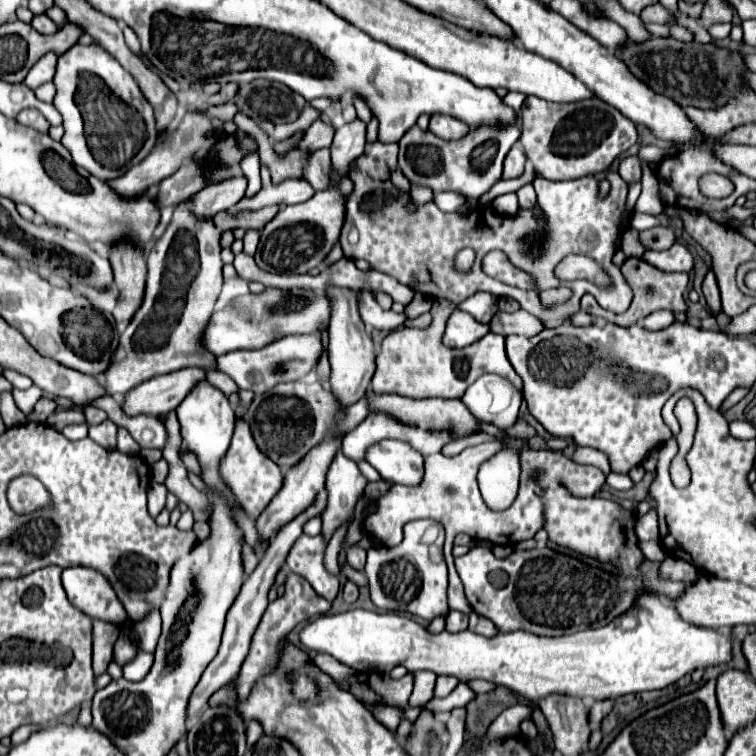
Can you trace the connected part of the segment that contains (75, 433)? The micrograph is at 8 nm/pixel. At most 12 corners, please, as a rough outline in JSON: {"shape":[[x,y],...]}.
{"shape":[[69,424],[61,432],[69,440],[87,436],[85,424]]}

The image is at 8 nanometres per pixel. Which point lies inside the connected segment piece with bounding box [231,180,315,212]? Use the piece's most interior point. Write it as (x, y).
(288, 192)

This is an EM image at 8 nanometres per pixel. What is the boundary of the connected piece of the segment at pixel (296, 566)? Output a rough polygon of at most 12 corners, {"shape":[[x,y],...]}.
{"shape":[[303,534],[287,566],[325,600],[335,600],[339,578],[323,566],[325,542]]}

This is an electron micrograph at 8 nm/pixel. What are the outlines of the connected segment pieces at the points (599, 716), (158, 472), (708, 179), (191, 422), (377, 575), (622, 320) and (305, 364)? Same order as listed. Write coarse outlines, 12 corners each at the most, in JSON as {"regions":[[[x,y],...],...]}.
{"regions":[[[611,700],[589,704],[589,724],[599,722],[609,714]],[[165,458],[151,466],[153,480],[163,484],[169,474]],[[719,174],[701,176],[701,192],[725,198],[733,192],[729,178]],[[205,380],[177,406],[203,480],[239,506],[219,476],[235,412]],[[405,524],[371,548],[365,576],[381,610],[445,616],[445,530]],[[641,258],[623,264],[633,290],[627,312],[603,310],[591,294],[581,310],[617,326],[651,312],[687,312],[689,276],[661,272]],[[285,336],[219,356],[241,390],[257,394],[305,378],[321,336]]]}

